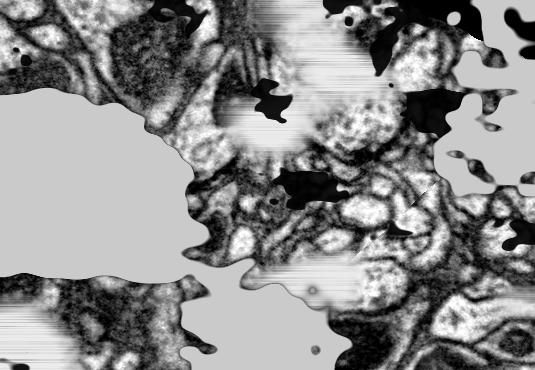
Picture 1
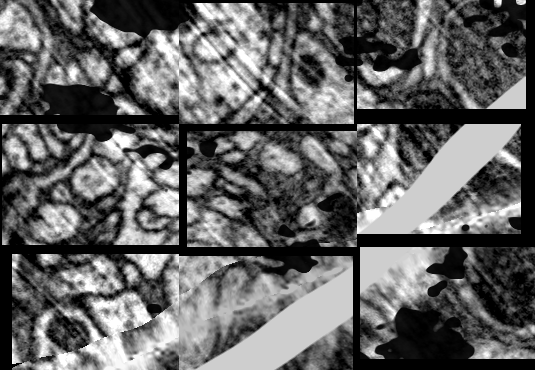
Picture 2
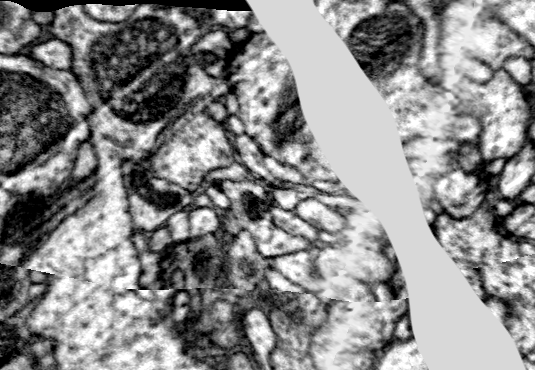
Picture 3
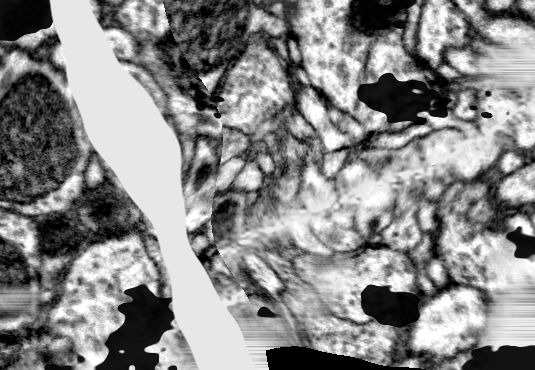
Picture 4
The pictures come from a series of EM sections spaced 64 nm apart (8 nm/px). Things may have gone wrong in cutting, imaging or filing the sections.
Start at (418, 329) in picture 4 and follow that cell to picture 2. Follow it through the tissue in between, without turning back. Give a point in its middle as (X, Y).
(127, 322)

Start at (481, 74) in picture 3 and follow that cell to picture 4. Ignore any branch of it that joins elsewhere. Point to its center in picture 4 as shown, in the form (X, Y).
(446, 72)

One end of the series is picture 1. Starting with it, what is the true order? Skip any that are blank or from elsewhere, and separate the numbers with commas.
1, 2, 4, 3

